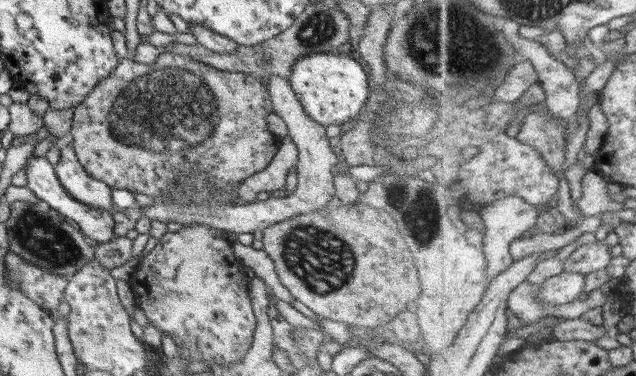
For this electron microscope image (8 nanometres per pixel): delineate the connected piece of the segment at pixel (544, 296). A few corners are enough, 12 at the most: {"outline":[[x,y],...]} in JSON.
{"outline":[[563,272],[540,284],[544,304],[577,301],[585,275]]}

